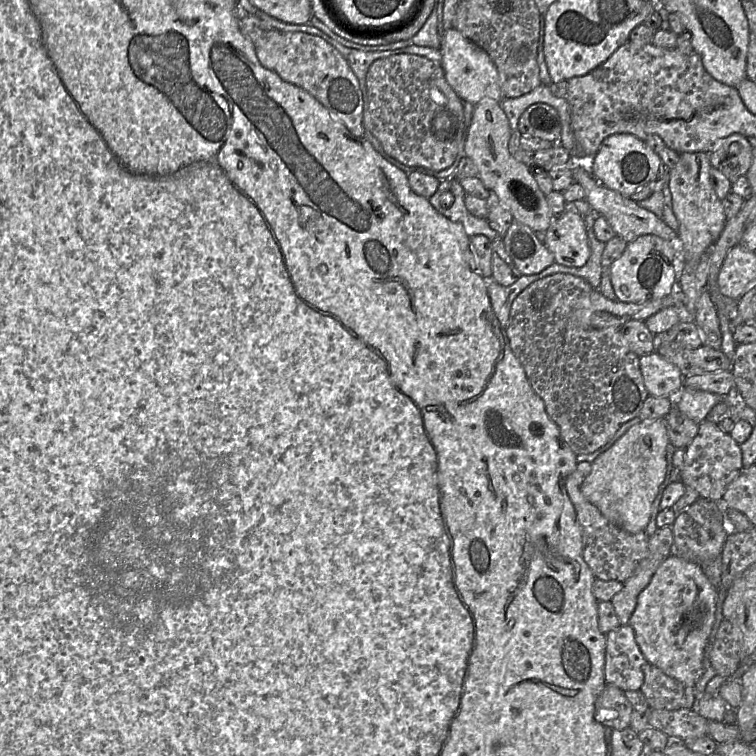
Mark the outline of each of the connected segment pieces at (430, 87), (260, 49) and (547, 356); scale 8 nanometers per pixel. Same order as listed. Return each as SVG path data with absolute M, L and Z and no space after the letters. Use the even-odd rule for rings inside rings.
M397 54L374 61L366 76L372 134L385 151L407 166L441 171L464 156L463 147L474 105L461 99L447 82L441 62L414 54Z
M270 29L253 43L261 65L277 73L284 81L292 83L311 94L330 114L341 121L349 132L364 138L363 99L358 78L343 55L332 45L316 35Z
M555 273L536 280L520 292L513 301L509 315L509 325L505 329L510 347L522 364L531 387L544 401L547 414L557 424L563 439L576 455L590 454L604 446L624 423L639 416L644 401L649 396L640 370L640 357L626 346L620 334L619 327L602 329L582 328L574 321L574 310L589 306L589 296L593 289L585 279L565 273Z

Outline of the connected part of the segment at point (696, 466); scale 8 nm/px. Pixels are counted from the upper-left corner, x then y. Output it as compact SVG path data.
M705 419L699 423L697 435L685 450L681 481L685 486L696 490L702 498L712 501L723 499L728 485L744 467L740 445L728 433L723 432L716 423Z

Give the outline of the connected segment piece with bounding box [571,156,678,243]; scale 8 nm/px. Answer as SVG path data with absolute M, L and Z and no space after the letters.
M572 156L571 162L577 163L573 169L573 180L580 184L585 191L584 200L588 201L593 210L604 216L615 233L622 237L627 243L636 240L642 235L656 235L669 241L678 241L677 233L672 230L662 218L657 217L653 212L640 207L636 201L624 197L619 192L611 190L599 182L591 172L593 156Z

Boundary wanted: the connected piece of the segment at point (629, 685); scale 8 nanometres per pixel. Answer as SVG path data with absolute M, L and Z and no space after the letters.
M620 625L606 634L604 665L606 684L614 685L623 691L640 690L644 681L645 663L646 659L630 625Z

